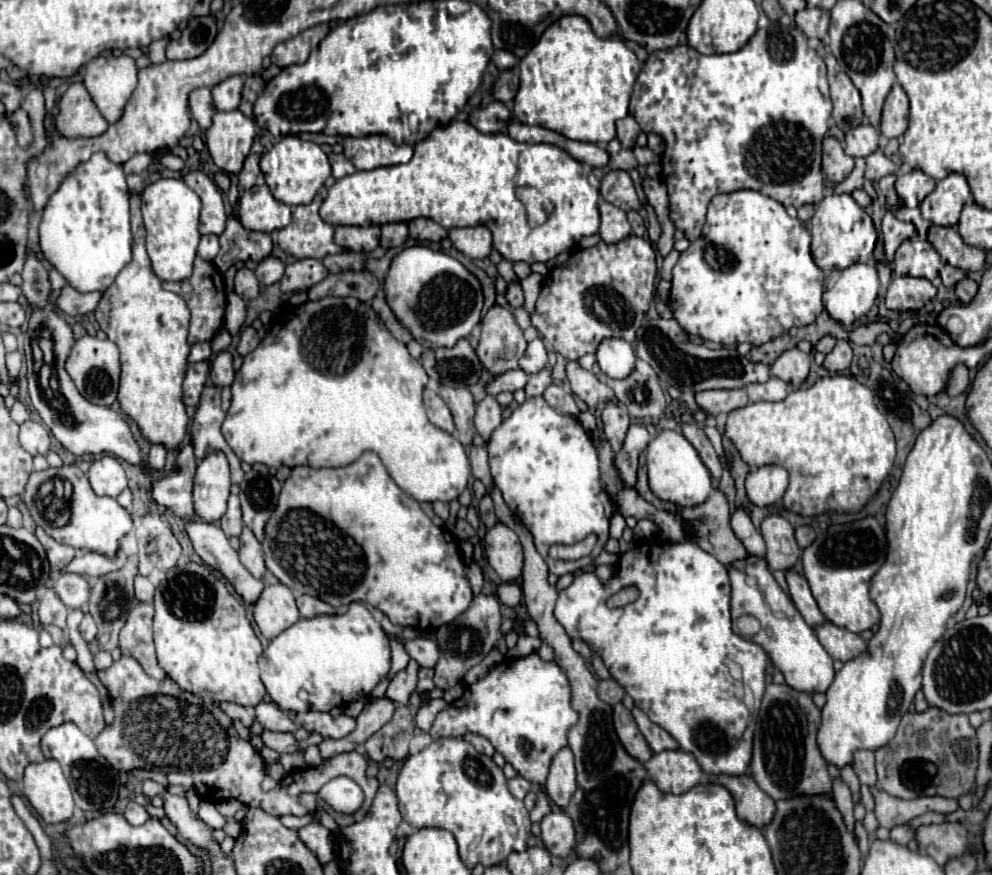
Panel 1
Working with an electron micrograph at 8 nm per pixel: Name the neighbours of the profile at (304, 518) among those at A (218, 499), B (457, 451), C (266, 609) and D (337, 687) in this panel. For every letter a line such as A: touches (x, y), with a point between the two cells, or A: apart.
A: apart
B: touches (358, 458)
C: touches (285, 585)
D: touches (360, 602)

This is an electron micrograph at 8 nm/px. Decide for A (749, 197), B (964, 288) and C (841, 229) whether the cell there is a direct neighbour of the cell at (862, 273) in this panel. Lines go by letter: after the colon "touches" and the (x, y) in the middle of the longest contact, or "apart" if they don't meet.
A: touches (822, 301)
B: apart
C: touches (849, 265)

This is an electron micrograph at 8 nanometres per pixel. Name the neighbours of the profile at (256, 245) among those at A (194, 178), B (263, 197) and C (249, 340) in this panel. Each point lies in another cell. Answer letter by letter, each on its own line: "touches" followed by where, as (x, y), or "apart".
A: touches (224, 226)
B: touches (251, 230)
C: apart

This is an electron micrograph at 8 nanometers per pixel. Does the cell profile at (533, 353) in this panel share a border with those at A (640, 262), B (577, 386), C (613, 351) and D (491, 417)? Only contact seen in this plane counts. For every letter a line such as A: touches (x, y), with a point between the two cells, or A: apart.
A: touches (544, 341)
B: apart
C: apart
D: apart

